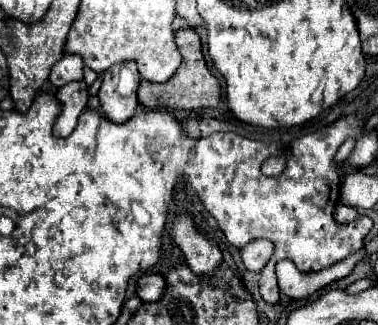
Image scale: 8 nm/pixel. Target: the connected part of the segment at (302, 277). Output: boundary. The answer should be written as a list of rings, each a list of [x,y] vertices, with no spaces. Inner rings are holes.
[[[356,254],[352,258],[346,258],[344,262],[338,262],[326,270],[320,272],[310,272],[304,274],[296,270],[294,263],[288,259],[279,261],[276,265],[276,275],[278,286],[282,292],[293,300],[305,299],[309,293],[314,293],[318,289],[326,287],[333,281],[340,280],[350,274],[354,264],[362,258],[362,254]]]

